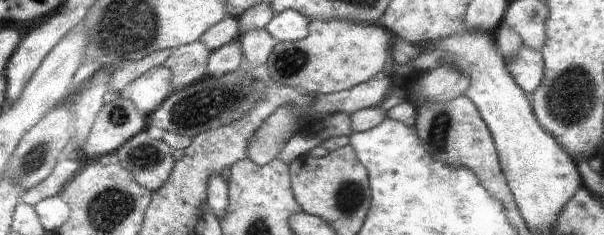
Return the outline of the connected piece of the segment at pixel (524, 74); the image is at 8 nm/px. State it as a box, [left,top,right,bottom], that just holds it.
[503,43,544,95]

